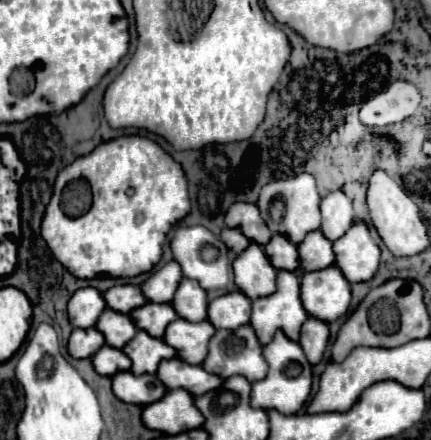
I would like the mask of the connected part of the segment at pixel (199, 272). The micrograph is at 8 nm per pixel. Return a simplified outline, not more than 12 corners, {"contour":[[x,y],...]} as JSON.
{"contour":[[182,226],[170,248],[186,278],[226,288],[228,248],[204,226]]}

